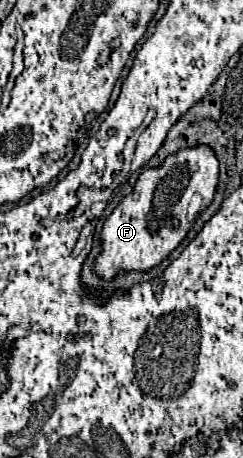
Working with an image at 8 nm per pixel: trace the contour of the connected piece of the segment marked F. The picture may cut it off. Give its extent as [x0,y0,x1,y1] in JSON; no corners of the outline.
[96,144,220,280]

